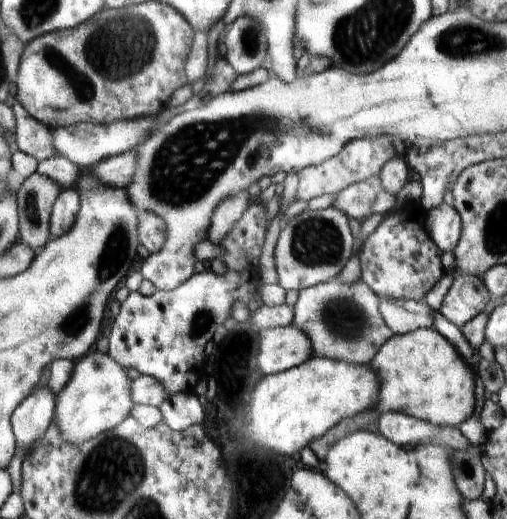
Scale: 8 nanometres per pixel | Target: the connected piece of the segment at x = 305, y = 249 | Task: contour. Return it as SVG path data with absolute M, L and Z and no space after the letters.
M333 206L325 210L305 210L293 216L275 248L279 286L289 290L305 290L317 284L333 282L347 260L353 256L353 236L349 230L349 220L337 212Z

